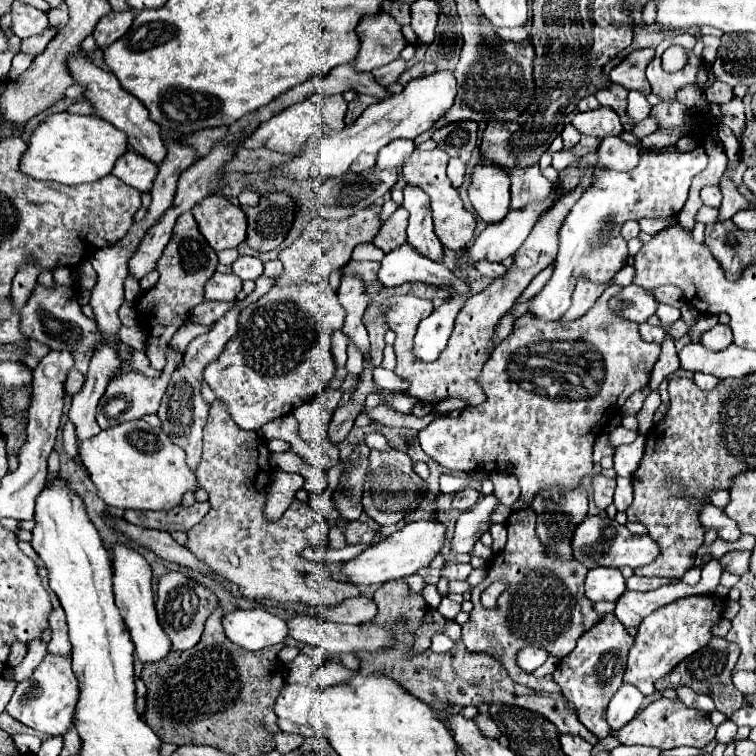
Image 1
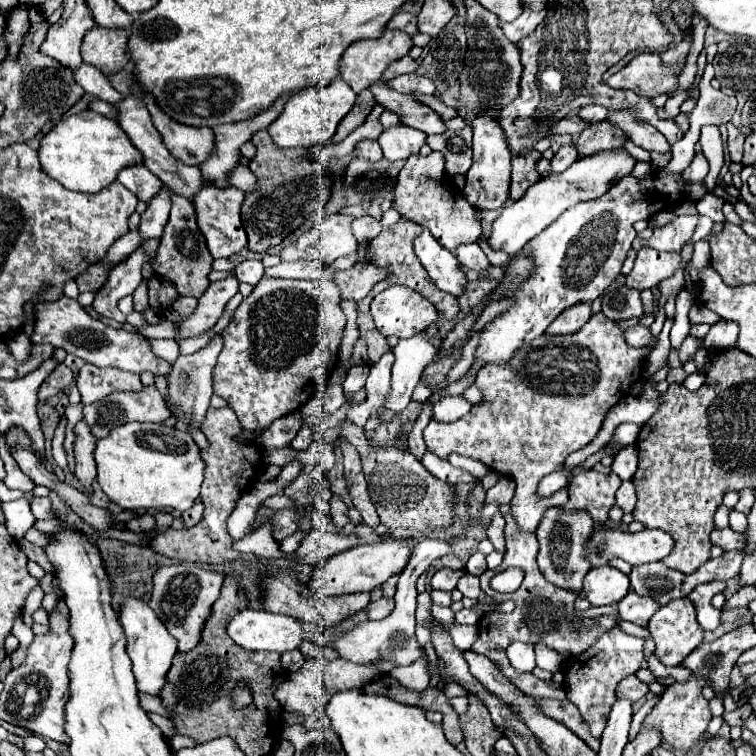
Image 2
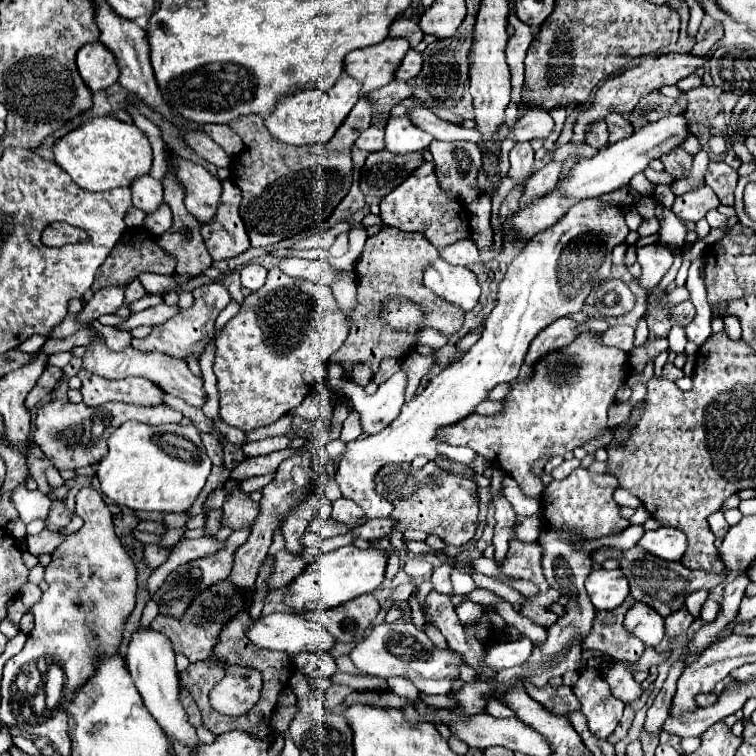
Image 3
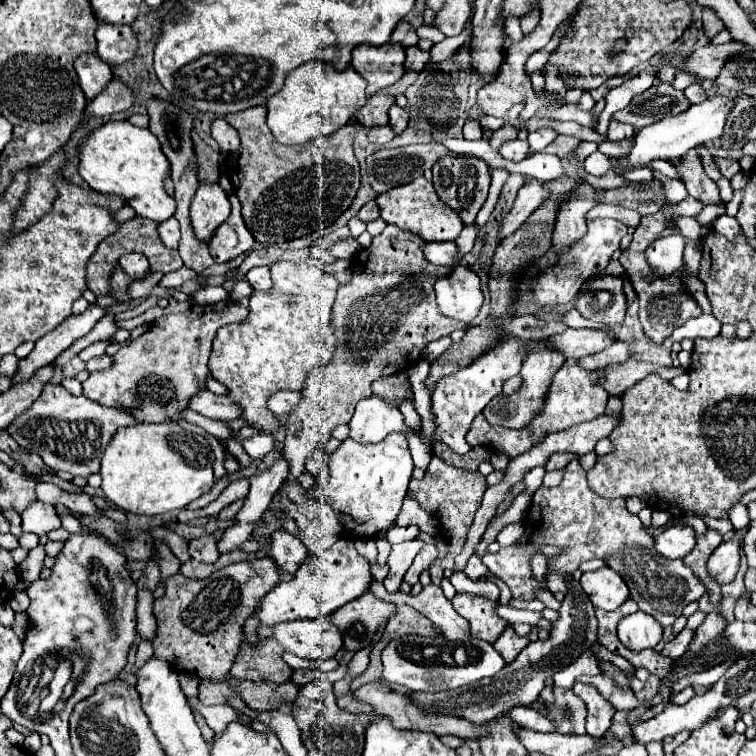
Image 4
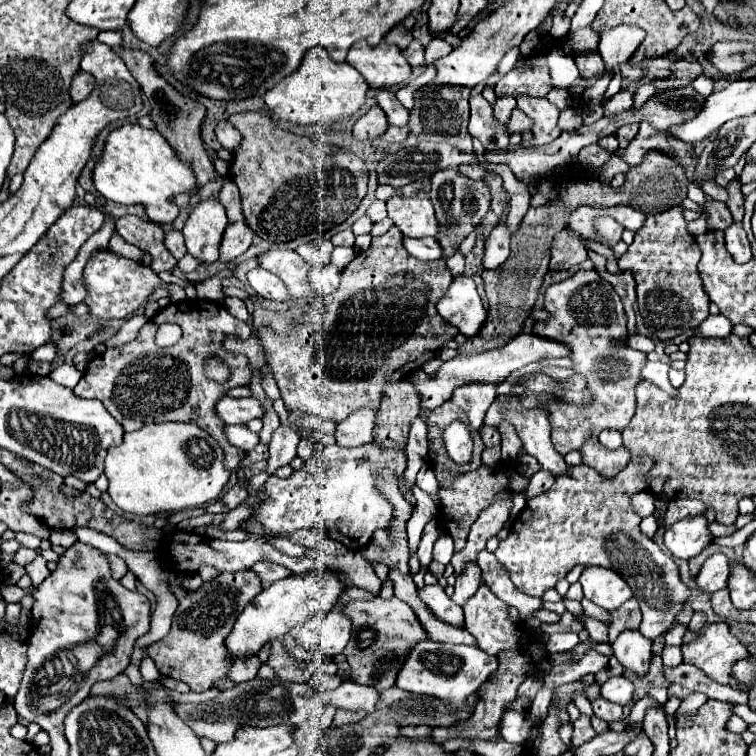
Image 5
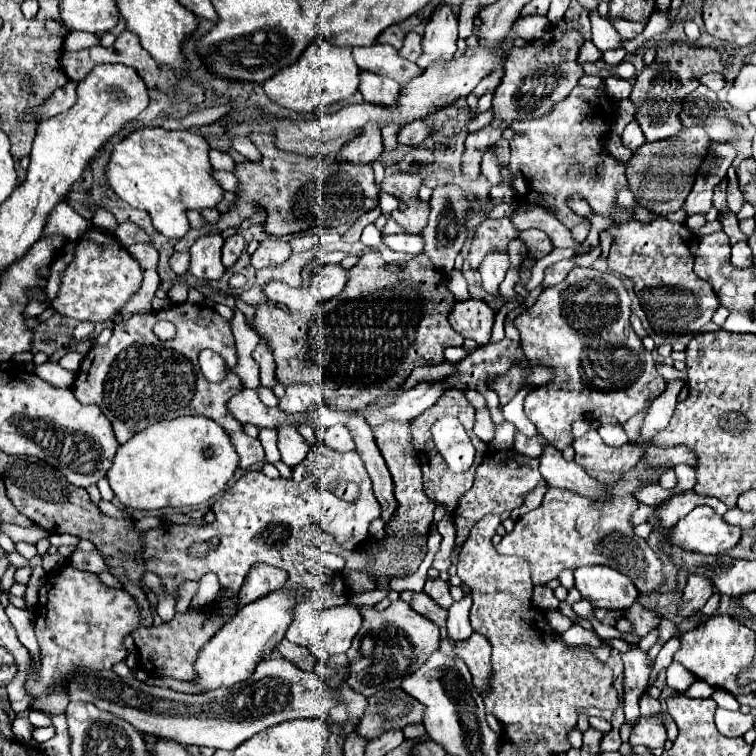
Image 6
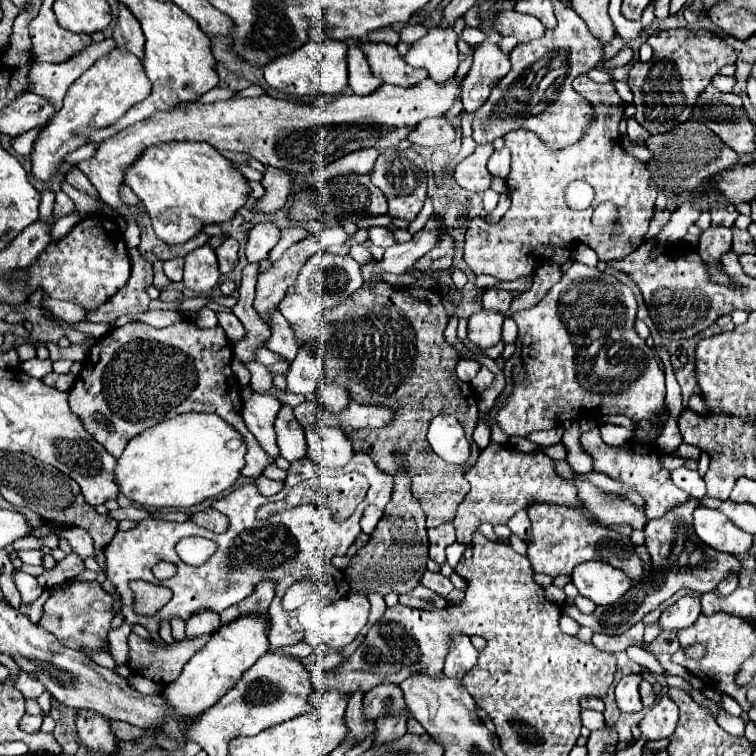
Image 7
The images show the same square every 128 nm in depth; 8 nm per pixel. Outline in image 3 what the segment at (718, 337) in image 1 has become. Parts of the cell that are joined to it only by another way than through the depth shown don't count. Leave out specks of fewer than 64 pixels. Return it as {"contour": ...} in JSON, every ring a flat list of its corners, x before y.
{"contour":[[726,316,724,318,724,332,728,334,730,340,740,340,740,320,736,316]]}

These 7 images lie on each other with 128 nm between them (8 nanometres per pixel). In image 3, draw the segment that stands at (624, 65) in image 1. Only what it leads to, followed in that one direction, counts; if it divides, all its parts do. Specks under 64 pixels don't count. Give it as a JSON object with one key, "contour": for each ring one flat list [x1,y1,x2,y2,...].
{"contour":[[660,54,660,56,646,56,642,60,642,64,628,68,624,72,620,72,618,76,608,78,596,92,593,102,590,107,578,116,576,124,574,124,574,136,572,142,584,142,584,130,586,126,590,126,590,122,594,120,604,120,608,112,626,112,632,110,640,98,656,92,658,88,666,86,666,84,676,84,678,80,694,74,696,68,700,68,704,64,704,56,698,58,694,54]]}

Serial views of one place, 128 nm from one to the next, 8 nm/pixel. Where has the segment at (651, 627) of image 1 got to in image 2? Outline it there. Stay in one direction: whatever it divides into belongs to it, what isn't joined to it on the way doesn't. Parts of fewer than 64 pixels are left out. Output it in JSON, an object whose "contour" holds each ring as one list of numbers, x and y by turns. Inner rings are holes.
{"contour":[[688,598,662,606,650,618,648,632,656,642,654,656,664,666,678,666,704,638,704,630,696,620,696,608],[636,674,626,676,624,680,620,680,620,682,618,682,618,688,616,688,616,696,624,696,624,698,628,698,628,700,632,700,632,702,640,700,640,698,646,696,646,694,648,694,648,684,640,682]]}

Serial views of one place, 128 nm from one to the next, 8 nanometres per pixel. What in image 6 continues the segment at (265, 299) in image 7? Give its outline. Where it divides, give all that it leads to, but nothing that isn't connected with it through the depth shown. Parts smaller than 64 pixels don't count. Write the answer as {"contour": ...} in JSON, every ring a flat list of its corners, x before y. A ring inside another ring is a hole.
{"contour":[[372,250,364,256,360,256,358,264,354,264,350,268,348,284,344,286,344,292,340,292,340,296,324,302,324,308,320,310,320,320,300,320,298,322,298,314,284,312,268,302,268,304,262,304,256,308,256,318,252,322,252,330,262,340,266,340,266,344,272,348,274,362,276,362,276,376,282,382,282,386,318,384,324,404,332,410,342,410,342,396,340,396,338,384,352,384,356,380,382,382,388,392,394,388,394,384,400,386,408,378,412,368,444,362,446,346,462,346,464,338,450,326,450,322,446,318,452,304,454,304,454,296,448,290,446,274,442,270,438,270,432,264,432,260,428,260,424,254,402,264,400,272,390,272,380,250],[312,364,316,368,320,368,322,376,326,380,338,380,338,384,320,380,320,372,314,370]]}

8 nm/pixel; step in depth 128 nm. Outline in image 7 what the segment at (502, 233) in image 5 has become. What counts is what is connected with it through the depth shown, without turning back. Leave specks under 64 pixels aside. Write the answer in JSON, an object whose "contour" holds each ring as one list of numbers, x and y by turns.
{"contour":[[488,288,482,296,482,304,486,310,494,310,494,312,506,312,510,308,512,302,512,292,508,290,496,290,496,288]]}

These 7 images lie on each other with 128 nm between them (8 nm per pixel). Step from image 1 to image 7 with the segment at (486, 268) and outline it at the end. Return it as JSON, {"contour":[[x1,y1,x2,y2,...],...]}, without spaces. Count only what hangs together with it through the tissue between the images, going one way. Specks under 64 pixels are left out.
{"contour":[[380,226,370,228,370,240,372,240,376,246,382,246,382,248,390,248,390,246,394,246,394,244,398,242,390,230,380,228]]}

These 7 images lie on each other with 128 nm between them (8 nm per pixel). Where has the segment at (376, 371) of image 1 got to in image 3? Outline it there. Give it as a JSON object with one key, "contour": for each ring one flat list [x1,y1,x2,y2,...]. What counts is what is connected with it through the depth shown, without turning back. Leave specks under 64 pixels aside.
{"contour":[[332,363,329,366,329,386,334,392,352,400,354,408,360,412,364,432,376,434,400,414,408,380,408,374,404,370,398,370,392,378,380,384,374,396,368,396,361,386,350,380,339,379,339,374,342,374,340,370,340,364]]}

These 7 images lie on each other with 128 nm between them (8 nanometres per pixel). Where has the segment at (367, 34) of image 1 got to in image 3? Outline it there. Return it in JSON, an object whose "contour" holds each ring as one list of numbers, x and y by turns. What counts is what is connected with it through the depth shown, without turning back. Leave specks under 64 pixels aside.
{"contour":[[386,38,376,46,352,50,344,58,344,72,360,82,362,94,386,86,410,50,406,38]]}

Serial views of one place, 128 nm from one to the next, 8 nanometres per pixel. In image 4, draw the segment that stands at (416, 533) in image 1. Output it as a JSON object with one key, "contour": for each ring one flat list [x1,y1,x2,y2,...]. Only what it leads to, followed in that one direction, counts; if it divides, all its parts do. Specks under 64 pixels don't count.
{"contour":[[342,538,320,556,308,556,306,562,300,564,292,580,280,582,276,588,272,588,260,600,256,616,260,618,262,624,268,624,268,626,274,626,278,622,288,622,288,620,330,616,340,606,362,596,370,588,370,584,372,584,370,562,360,554,356,554,352,540]]}

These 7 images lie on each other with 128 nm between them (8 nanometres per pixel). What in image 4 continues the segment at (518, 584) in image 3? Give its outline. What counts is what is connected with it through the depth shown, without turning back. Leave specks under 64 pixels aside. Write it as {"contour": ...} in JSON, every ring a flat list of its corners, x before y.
{"contour":[[549,590,537,592,535,598,543,602,546,608,550,608,556,611,559,610,562,604,555,599,554,595]]}

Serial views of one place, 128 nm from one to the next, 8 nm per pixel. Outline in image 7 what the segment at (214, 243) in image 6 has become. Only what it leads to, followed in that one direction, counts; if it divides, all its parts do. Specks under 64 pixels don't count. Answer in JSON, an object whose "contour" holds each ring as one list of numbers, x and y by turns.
{"contour":[[204,244,196,250,192,250,186,258,184,264,184,286,196,292,206,292,210,290,218,280,220,280,220,270,218,270,218,260,214,254,214,248]]}

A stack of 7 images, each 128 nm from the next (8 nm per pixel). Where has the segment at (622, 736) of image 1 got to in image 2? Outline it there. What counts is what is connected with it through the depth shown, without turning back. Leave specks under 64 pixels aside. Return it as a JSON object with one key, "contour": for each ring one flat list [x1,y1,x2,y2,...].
{"contour":[[690,676,686,684,672,684,666,688,666,692,660,696,658,704,652,708,652,712,644,718,642,730,658,730,660,740,668,742,672,748,678,750,690,750,694,744,698,744,712,720,708,700,700,694,700,688,704,688,708,682,698,676]]}

